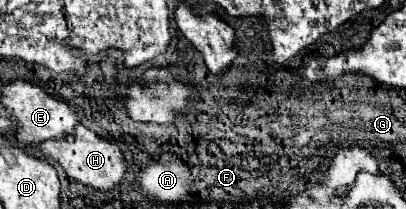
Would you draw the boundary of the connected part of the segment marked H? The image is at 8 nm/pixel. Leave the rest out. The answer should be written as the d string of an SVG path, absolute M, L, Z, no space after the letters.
M78 124L78 128L74 128L72 142L68 142L66 138L64 140L46 140L38 148L46 158L52 158L54 162L58 162L64 168L68 178L74 178L74 180L78 180L86 186L98 188L98 190L114 188L116 184L122 182L122 174L126 172L126 162L120 154L120 148L114 142L98 138L92 130L88 130L82 124Z

